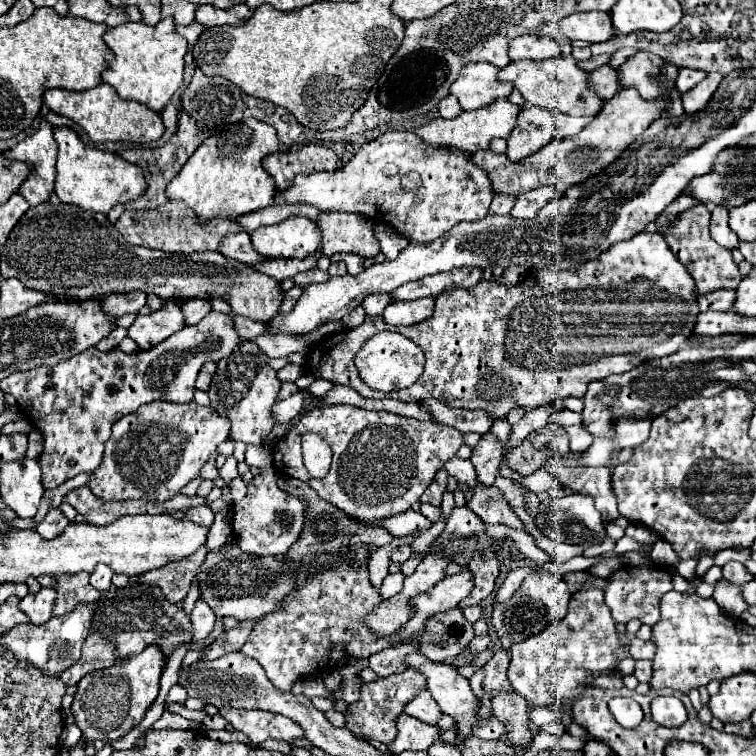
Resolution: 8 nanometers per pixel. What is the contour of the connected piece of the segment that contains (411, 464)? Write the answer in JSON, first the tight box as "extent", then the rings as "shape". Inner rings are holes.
{"extent":[273,404,463,522],"shape":[[[335,404],[335,406],[323,406],[315,408],[309,414],[305,414],[289,432],[287,436],[275,446],[273,450],[273,464],[299,480],[305,480],[323,500],[335,504],[339,510],[343,510],[349,516],[355,516],[361,522],[377,522],[389,516],[395,516],[399,512],[407,512],[425,492],[425,488],[433,482],[435,474],[445,466],[447,460],[451,460],[457,450],[463,444],[463,434],[459,430],[453,430],[451,426],[437,426],[435,422],[421,422],[413,418],[403,418],[391,412],[367,412],[357,406],[349,404]],[[309,432],[319,434],[333,450],[333,464],[331,472],[315,480],[307,474],[301,458],[301,438]]]}

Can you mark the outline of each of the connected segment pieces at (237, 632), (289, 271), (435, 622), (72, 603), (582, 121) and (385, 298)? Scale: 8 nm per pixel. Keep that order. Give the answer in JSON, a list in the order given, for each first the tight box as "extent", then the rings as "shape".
[{"extent":[203,618,259,660],"shape":[[[257,618],[257,620],[243,620],[243,622],[237,624],[235,628],[227,630],[223,636],[219,636],[219,638],[209,646],[209,650],[207,650],[207,654],[205,654],[203,658],[213,660],[213,658],[225,656],[225,654],[229,654],[229,652],[239,652],[257,622],[259,622],[259,618]]]},{"extent":[255,250,321,282],"shape":[[[317,250],[317,254],[311,254],[311,256],[301,258],[301,260],[297,260],[297,258],[273,258],[273,260],[257,264],[255,268],[261,270],[263,274],[269,274],[271,278],[275,278],[275,280],[281,282],[285,278],[295,276],[297,272],[315,268],[315,262],[317,262],[319,256],[321,256],[321,250]]]},{"extent":[417,608,473,662],"shape":[[[453,608],[429,618],[429,626],[417,642],[421,644],[421,654],[429,660],[445,662],[453,654],[459,654],[473,636],[473,624],[463,616],[461,608]]]},{"extent":[53,574,101,616],"shape":[[[63,574],[57,576],[57,600],[53,616],[67,614],[75,610],[77,604],[95,604],[101,596],[99,590],[95,590],[89,584],[89,574]]]},{"extent":[507,104,593,162],"shape":[[[527,104],[517,116],[517,128],[507,138],[507,156],[511,162],[521,162],[551,140],[575,136],[593,118],[570,116]]]},{"extent":[361,294,391,316],"shape":[[[371,294],[371,296],[367,296],[367,298],[363,300],[361,306],[365,308],[365,314],[367,314],[367,316],[379,316],[379,314],[385,310],[387,302],[391,302],[389,294]]]}]

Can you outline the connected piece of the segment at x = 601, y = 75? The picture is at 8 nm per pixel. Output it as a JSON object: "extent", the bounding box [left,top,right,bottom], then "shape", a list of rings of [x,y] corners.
{"extent":[593,66,619,100],"shape":[[[601,66],[599,70],[593,72],[593,90],[597,90],[597,94],[601,94],[601,98],[609,100],[619,92],[619,80],[617,80],[617,72],[619,68],[615,66]]]}

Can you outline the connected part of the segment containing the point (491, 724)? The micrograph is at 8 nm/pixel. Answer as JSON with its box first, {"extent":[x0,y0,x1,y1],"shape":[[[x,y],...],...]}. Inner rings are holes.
{"extent":[473,718,507,740],"shape":[[[491,718],[489,722],[483,722],[481,726],[475,726],[473,734],[479,736],[479,738],[487,738],[487,740],[499,740],[507,732],[505,732],[505,726],[501,722],[497,722],[497,718]]]}

